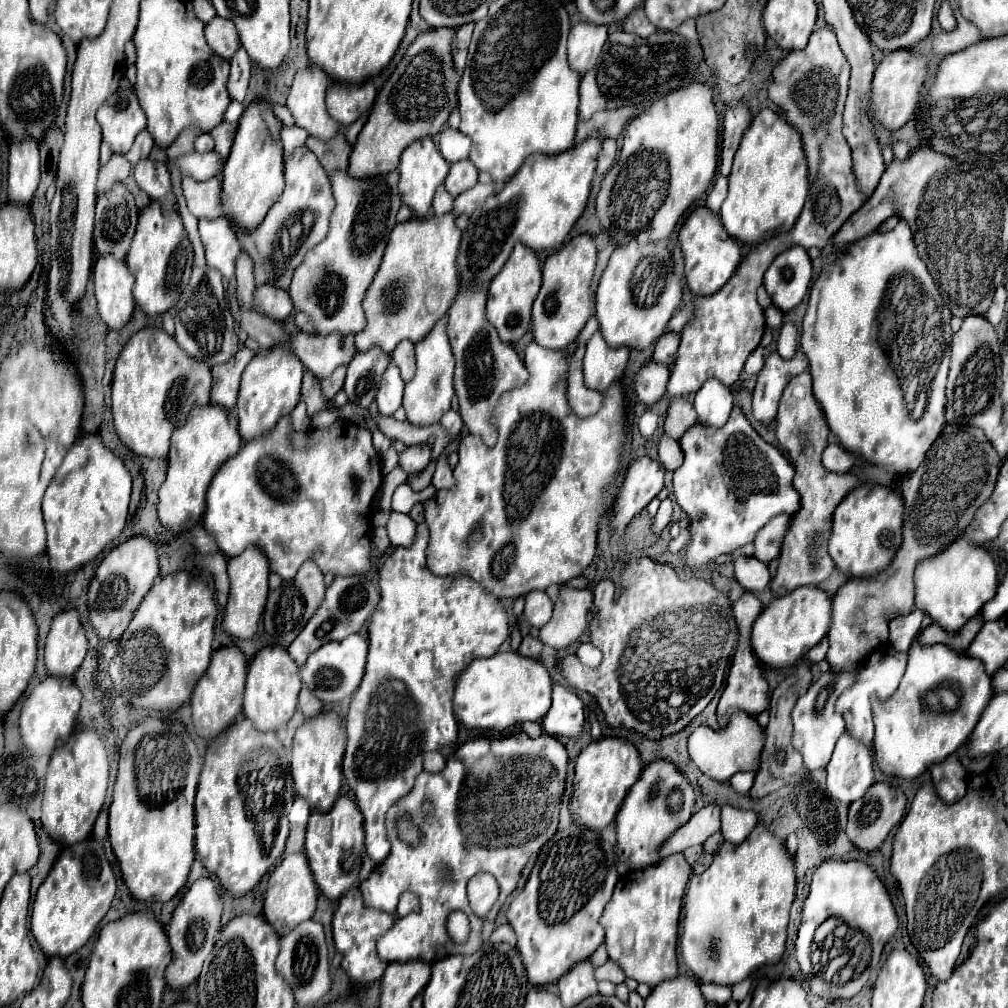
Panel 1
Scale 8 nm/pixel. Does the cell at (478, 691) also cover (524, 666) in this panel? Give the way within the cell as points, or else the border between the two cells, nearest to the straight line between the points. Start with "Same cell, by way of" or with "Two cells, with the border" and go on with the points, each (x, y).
Same cell, by way of (501, 678)

